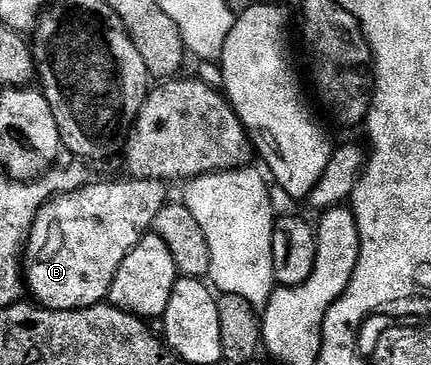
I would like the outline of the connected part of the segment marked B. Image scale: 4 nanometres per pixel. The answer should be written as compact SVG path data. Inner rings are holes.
M124 178L125 180L117 180L114 184L93 184L86 183L84 188L80 188L75 192L62 193L54 197L39 210L39 214L33 223L33 229L29 235L29 242L25 245L25 255L23 257L23 284L34 301L40 304L42 308L50 308L51 310L79 310L80 308L90 308L96 304L102 303L108 297L112 288L112 282L115 280L115 274L119 271L119 266L123 264L123 260L131 254L132 250L150 231L155 222L155 218L159 214L159 210L163 210L167 203L165 197L166 185L160 180L134 180L132 178Z

